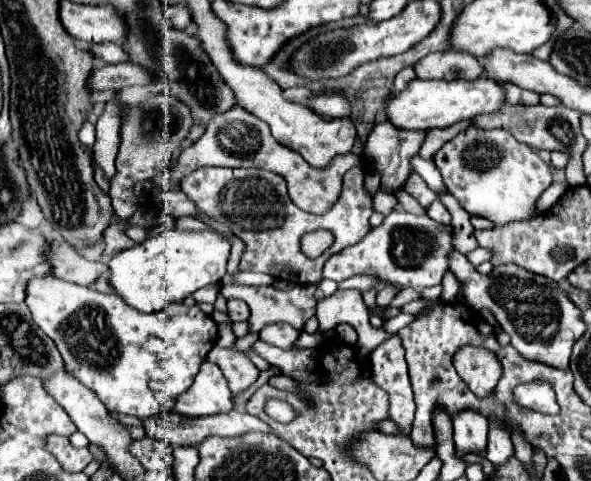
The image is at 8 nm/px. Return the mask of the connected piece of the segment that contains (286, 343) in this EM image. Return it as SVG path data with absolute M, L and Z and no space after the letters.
M276 322L276 324L268 324L264 326L264 330L260 330L260 340L274 344L282 350L300 350L296 346L296 340L300 338L300 332L284 322Z

